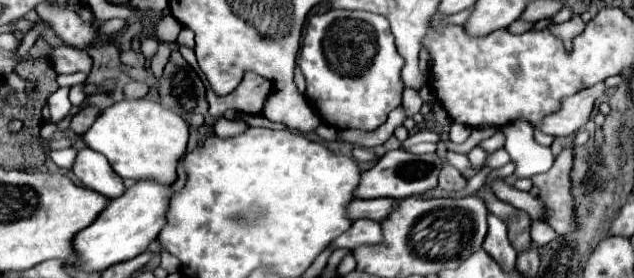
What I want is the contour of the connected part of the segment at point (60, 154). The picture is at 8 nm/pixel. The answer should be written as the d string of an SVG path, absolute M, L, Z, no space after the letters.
M58 149L58 151L50 151L50 157L54 159L54 163L63 169L72 169L74 159L76 159L76 149Z

